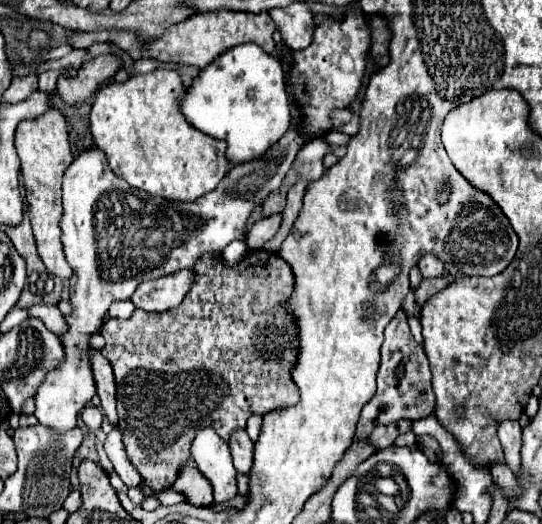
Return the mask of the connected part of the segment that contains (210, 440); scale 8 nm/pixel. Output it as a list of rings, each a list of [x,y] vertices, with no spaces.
[[[204,428],[196,434],[192,458],[214,488],[214,504],[222,504],[238,496],[236,468],[232,464],[230,448],[218,434],[214,434],[212,428]]]

